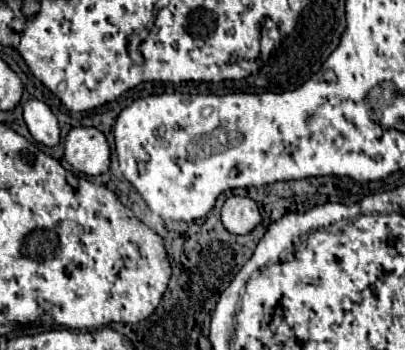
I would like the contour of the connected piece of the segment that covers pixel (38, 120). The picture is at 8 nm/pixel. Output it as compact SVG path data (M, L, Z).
M29 99L23 105L23 119L29 127L29 133L35 137L35 141L39 141L47 147L53 147L59 143L59 139L61 139L59 121L47 103L43 103L39 99Z

